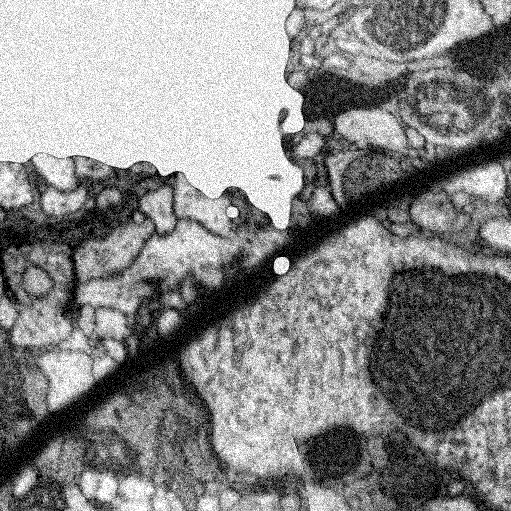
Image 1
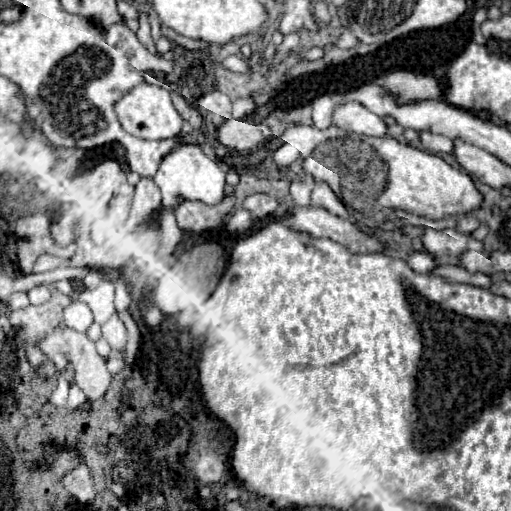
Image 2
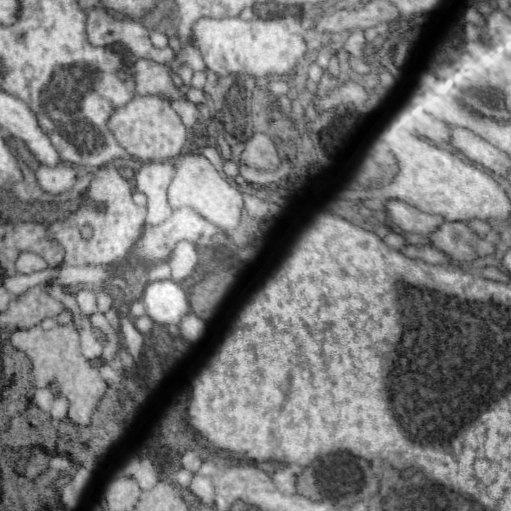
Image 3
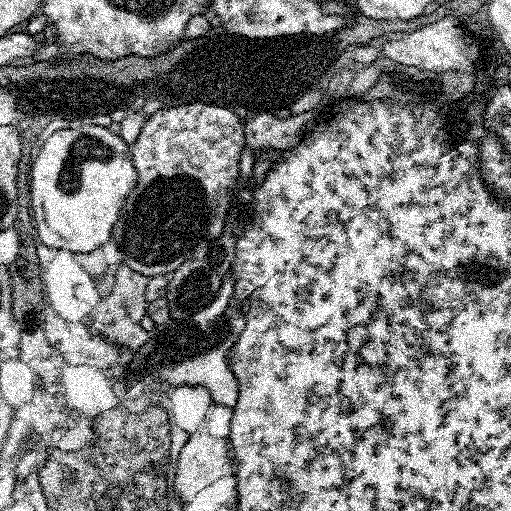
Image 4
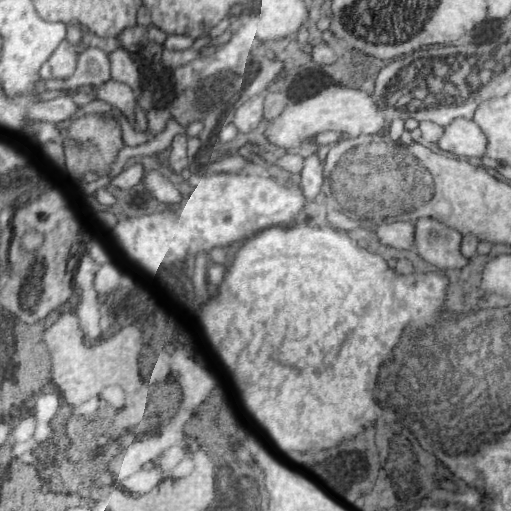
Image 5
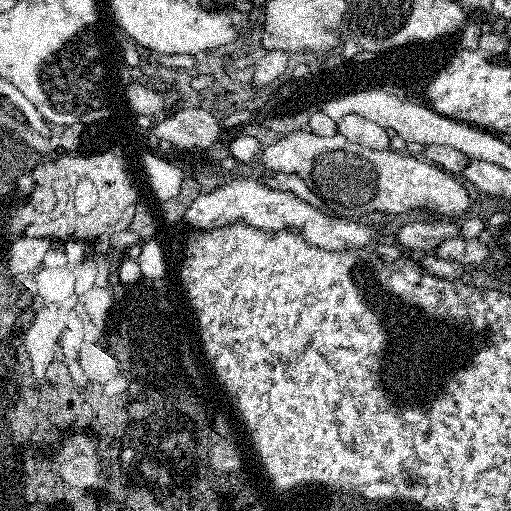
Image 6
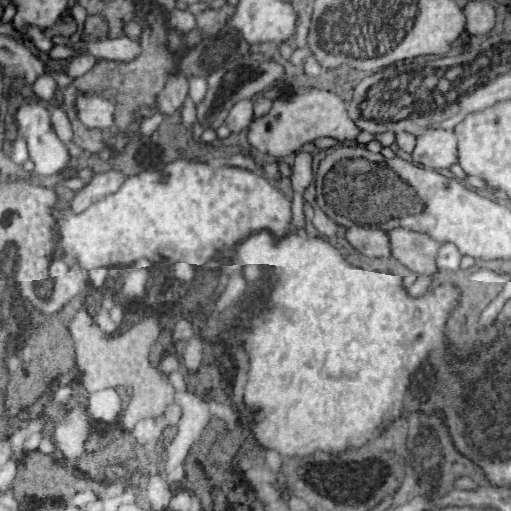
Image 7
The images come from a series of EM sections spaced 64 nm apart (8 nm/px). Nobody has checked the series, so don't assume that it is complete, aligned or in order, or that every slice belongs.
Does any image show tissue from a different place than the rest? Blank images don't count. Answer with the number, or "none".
4

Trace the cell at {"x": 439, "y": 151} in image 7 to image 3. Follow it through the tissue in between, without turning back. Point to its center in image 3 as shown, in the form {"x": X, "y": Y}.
{"x": 478, "y": 151}

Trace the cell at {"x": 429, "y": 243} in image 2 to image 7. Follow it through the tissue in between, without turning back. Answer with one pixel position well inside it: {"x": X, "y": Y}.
{"x": 371, "y": 242}

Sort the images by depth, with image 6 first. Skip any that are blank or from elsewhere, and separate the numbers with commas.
6, 2, 3, 1, 5, 7

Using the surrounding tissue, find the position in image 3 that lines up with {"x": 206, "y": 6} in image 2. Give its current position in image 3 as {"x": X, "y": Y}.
{"x": 238, "y": 40}

